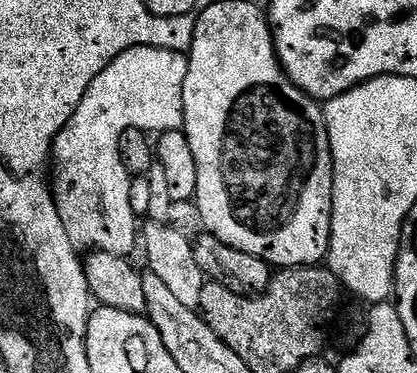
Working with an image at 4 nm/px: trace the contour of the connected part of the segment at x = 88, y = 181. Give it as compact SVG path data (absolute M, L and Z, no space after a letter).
M140 45L123 51L123 55L95 75L95 83L91 83L83 95L83 103L79 103L75 115L71 115L63 131L54 137L51 154L53 201L57 205L59 219L63 219L63 227L67 227L71 243L78 250L125 257L136 245L138 248L139 216L131 209L130 202L133 177L123 167L123 159L119 159L119 139L128 129L143 129L150 135L166 130L184 130L183 83L187 79L188 66L186 54L159 47Z

